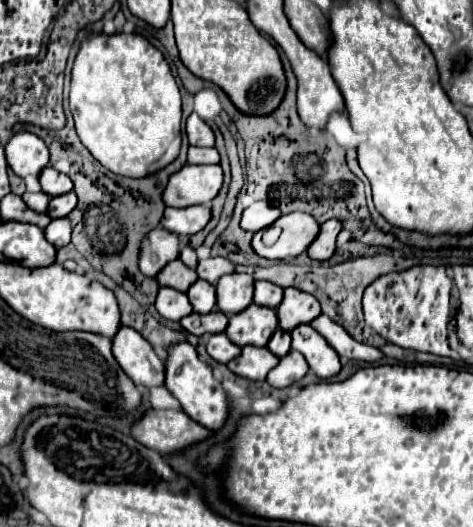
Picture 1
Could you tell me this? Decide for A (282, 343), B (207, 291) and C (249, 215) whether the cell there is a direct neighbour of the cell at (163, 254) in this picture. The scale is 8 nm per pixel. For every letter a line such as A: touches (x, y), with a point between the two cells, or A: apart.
A: apart
B: apart
C: apart

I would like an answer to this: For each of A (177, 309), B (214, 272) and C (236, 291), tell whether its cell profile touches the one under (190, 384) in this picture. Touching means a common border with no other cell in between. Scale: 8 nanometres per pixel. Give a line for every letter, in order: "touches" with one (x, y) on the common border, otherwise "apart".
A: apart
B: apart
C: apart

